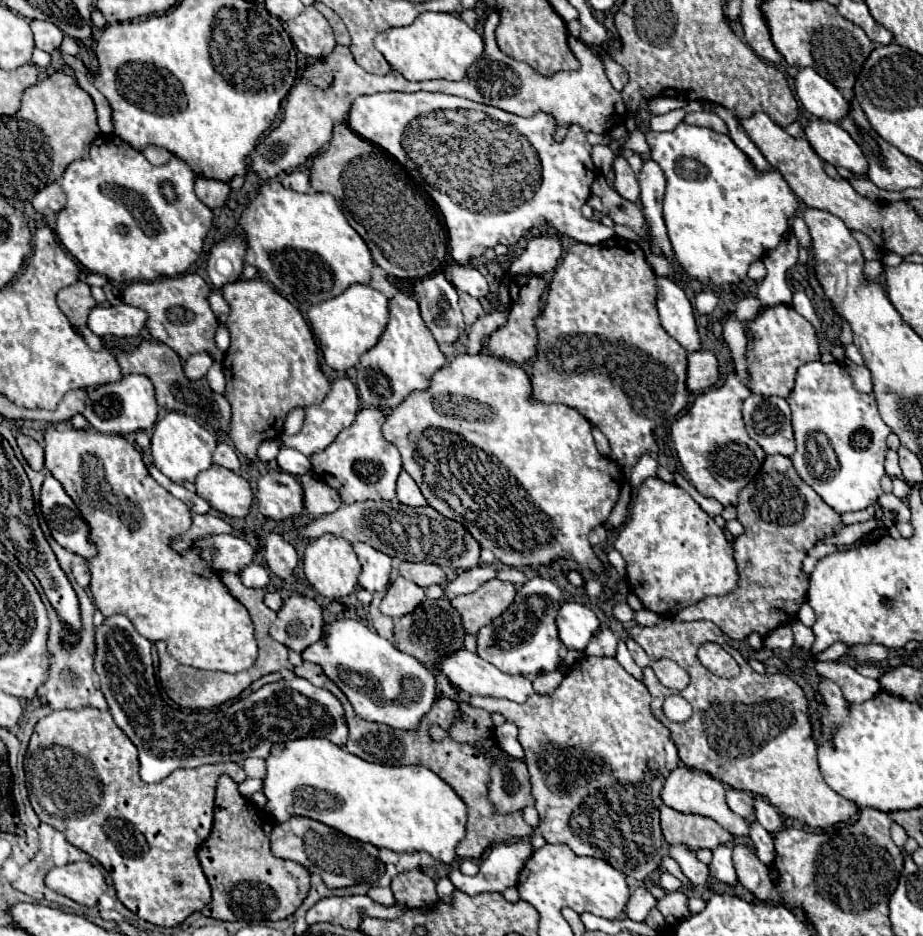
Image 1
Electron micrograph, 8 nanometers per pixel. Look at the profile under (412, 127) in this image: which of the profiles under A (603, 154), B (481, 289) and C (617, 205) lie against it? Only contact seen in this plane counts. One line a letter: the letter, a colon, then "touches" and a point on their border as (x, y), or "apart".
A: touches (592, 160)
B: touches (461, 263)
C: touches (592, 183)

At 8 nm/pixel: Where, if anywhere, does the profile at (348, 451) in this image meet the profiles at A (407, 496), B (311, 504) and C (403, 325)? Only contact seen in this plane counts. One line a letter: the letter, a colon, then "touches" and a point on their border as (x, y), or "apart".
A: touches (396, 483)
B: touches (328, 485)
C: touches (376, 406)

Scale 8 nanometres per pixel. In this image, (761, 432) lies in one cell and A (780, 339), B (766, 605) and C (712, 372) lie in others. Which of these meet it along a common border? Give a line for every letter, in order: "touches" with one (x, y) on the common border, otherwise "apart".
A: touches (769, 394)
B: touches (780, 454)
C: apart

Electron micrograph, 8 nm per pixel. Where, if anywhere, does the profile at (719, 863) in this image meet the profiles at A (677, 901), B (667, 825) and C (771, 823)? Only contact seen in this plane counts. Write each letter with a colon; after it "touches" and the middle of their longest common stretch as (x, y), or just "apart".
A: apart
B: touches (721, 844)
C: apart

